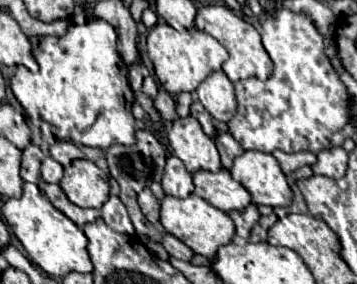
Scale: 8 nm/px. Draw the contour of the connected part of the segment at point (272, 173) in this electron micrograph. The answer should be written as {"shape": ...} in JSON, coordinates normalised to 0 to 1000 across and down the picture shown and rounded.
{"shape":[[[692,528],[658,556],[647,620],[686,655],[709,718],[742,725],[810,725],[821,676],[787,606],[776,563],[759,542]]]}

